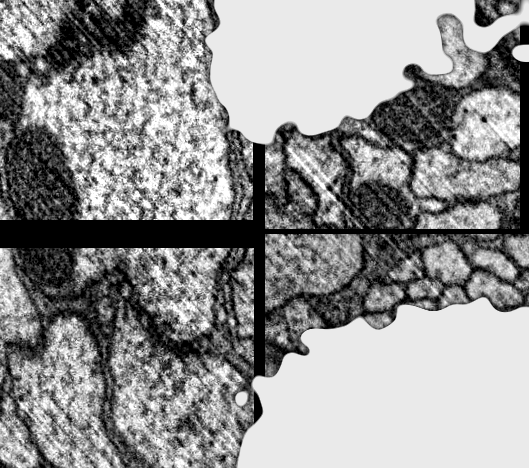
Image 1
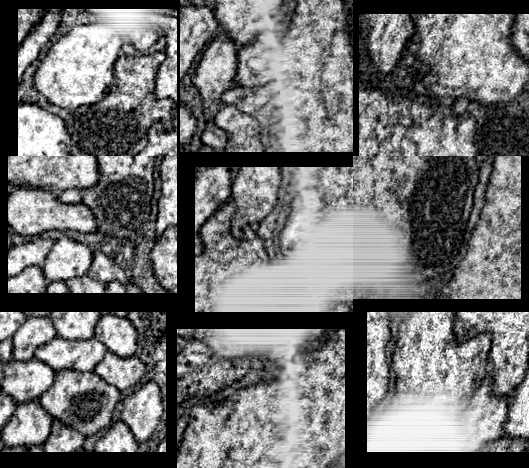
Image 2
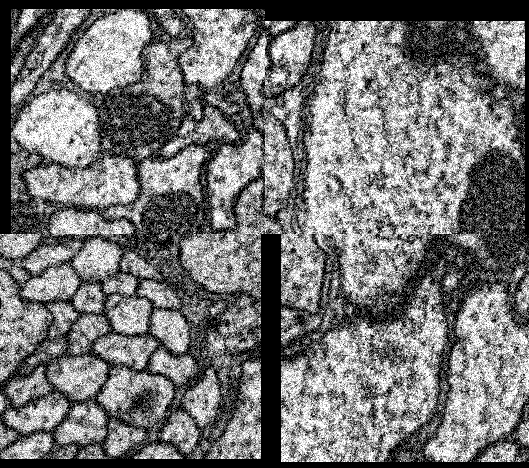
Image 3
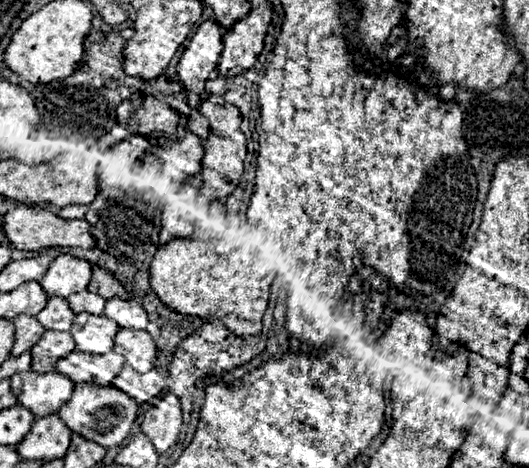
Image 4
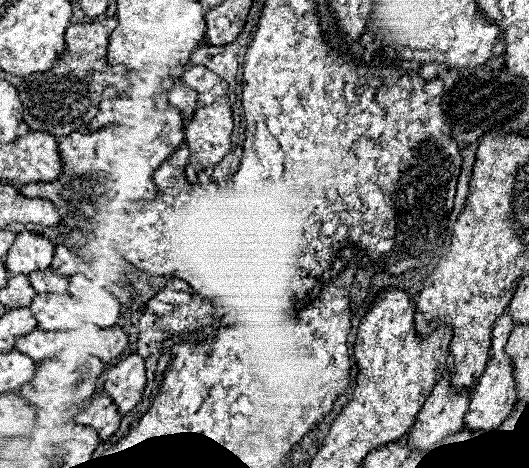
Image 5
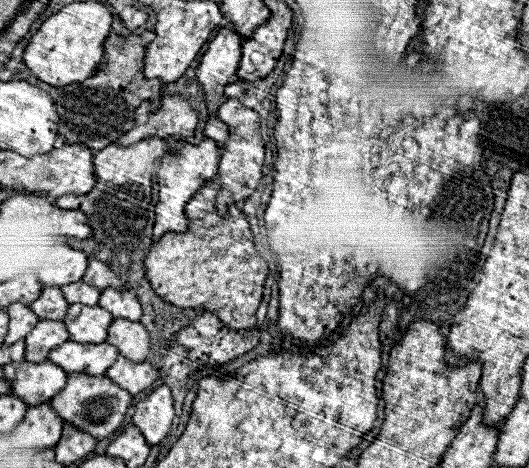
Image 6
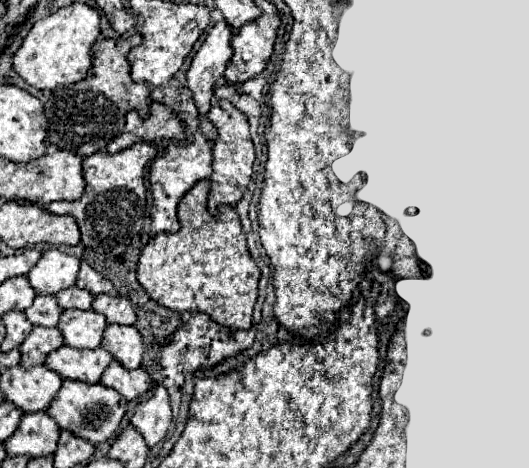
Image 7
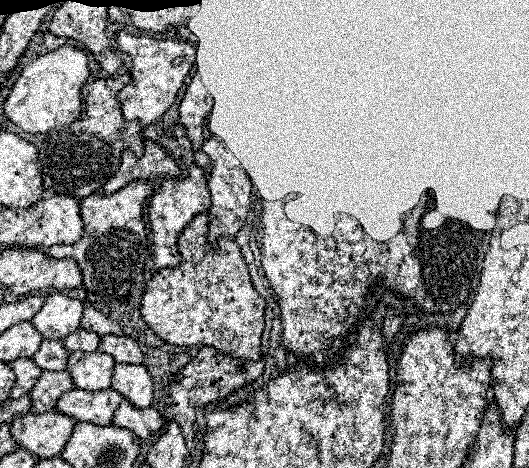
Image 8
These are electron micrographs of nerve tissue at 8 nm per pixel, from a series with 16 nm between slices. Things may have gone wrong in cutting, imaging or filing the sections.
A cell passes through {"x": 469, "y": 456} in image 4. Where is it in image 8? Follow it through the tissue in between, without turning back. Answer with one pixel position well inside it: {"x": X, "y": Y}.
{"x": 490, "y": 459}

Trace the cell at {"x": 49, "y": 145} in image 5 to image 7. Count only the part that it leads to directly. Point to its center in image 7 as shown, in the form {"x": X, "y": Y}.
{"x": 59, "y": 176}

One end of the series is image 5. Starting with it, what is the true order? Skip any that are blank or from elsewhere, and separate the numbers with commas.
5, 2, 6, 4, 1, 7, 8, 3

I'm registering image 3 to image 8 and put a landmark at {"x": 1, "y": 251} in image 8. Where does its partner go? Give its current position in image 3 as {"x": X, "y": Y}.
{"x": 58, "y": 209}

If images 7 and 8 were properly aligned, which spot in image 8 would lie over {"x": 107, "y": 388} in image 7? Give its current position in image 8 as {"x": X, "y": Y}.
{"x": 120, "y": 427}

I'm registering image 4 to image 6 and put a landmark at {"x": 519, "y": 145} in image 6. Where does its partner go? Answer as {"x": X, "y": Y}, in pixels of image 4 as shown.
{"x": 502, "y": 135}

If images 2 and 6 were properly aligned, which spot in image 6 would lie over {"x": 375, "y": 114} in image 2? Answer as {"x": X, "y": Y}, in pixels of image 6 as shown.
{"x": 378, "y": 113}

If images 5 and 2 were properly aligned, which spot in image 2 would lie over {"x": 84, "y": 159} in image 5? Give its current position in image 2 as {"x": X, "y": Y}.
{"x": 123, "y": 164}

